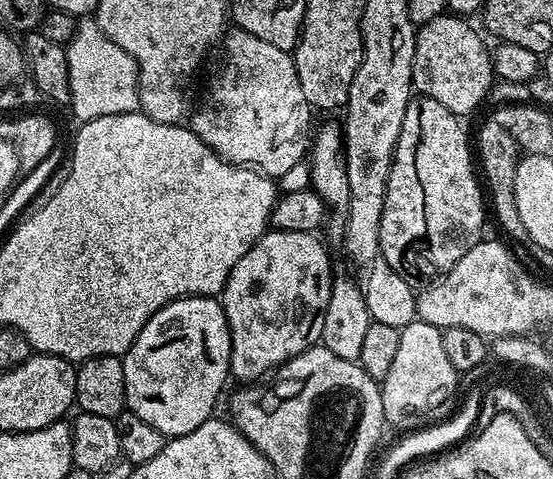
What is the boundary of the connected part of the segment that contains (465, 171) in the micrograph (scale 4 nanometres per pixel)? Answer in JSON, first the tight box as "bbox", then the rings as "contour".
{"bbox":[400,95,488,283],"contour":[[[422,95],[417,101],[421,130],[420,147],[416,147],[416,175],[420,175],[421,189],[424,190],[424,228],[419,238],[407,244],[400,259],[402,273],[418,273],[420,283],[429,283],[443,277],[456,262],[464,259],[468,251],[472,251],[475,243],[483,240],[482,224],[486,217],[488,221],[488,209],[472,156],[472,141],[462,130],[463,122],[448,111],[448,107],[436,103],[436,99]]]}

